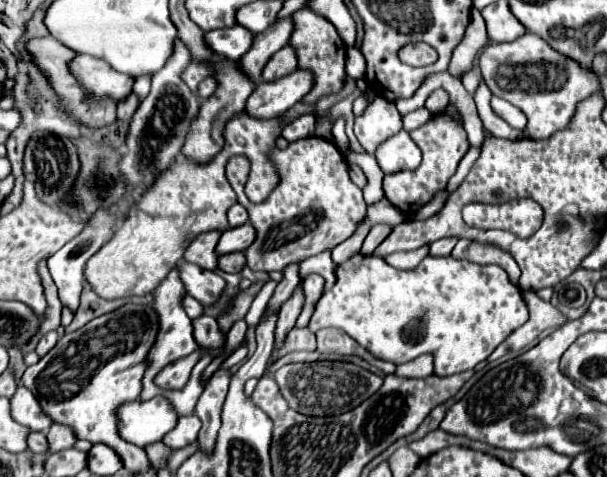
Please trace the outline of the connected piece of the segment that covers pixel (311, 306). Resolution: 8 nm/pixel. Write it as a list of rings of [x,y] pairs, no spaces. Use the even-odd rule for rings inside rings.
[[[308,275],[304,279],[304,283],[302,283],[302,289],[304,289],[304,297],[306,299],[304,299],[302,313],[300,313],[298,321],[296,321],[296,327],[306,327],[308,325],[308,321],[310,321],[314,309],[316,309],[316,303],[318,303],[318,299],[324,293],[324,277],[320,277],[320,275]]]

